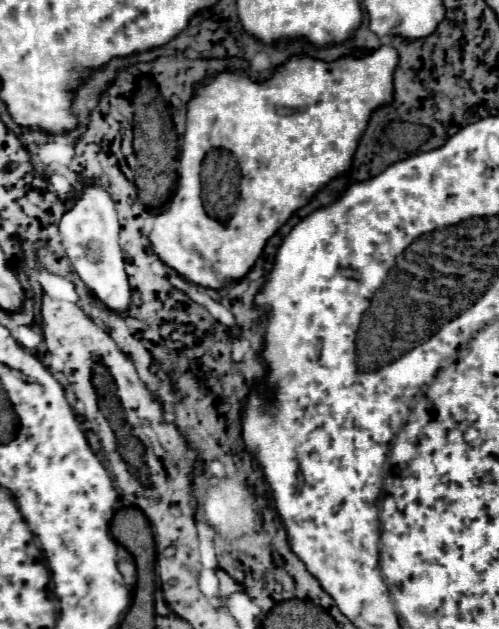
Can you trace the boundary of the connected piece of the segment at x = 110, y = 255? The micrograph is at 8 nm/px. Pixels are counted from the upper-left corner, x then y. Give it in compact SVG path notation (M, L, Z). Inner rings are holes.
M86 186L78 200L68 204L68 212L60 220L60 238L74 272L90 288L90 292L114 314L126 314L132 302L132 288L124 272L124 258L118 246L118 216L108 192L98 186Z

